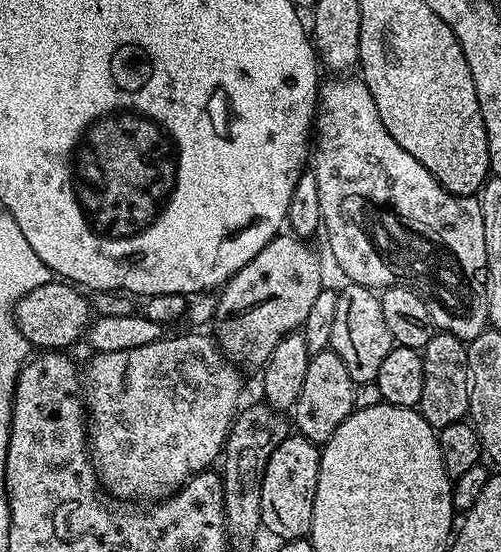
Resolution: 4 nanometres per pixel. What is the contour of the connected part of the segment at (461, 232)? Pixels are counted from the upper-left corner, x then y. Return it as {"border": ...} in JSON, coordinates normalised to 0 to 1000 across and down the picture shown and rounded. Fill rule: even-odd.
{"border":[[[659,139],[635,161],[635,190],[623,232],[623,308],[631,321],[631,337],[639,342],[639,386],[643,411],[663,415],[675,404],[671,364],[675,353],[731,353],[743,361],[778,364],[778,379],[802,389],[818,409],[816,424],[836,435],[852,433],[890,455],[834,455],[824,469],[830,518],[826,529],[854,553],[854,567],[862,574],[868,594],[876,601],[908,607],[914,614],[936,618],[966,596],[966,442],[962,437],[962,370],[942,353],[904,353],[894,350],[822,284],[790,263],[782,241],[766,234],[766,219],[758,219],[758,197],[750,197],[750,183],[743,183],[743,168],[735,168],[731,152],[721,141]]]}

